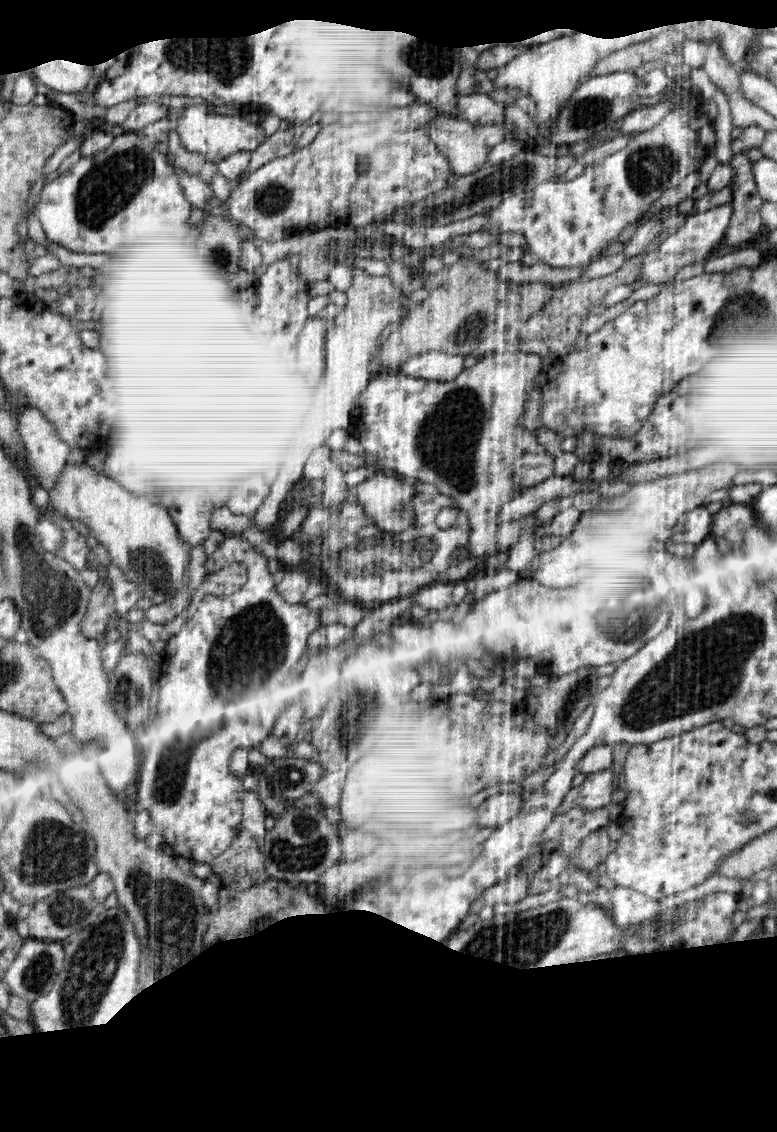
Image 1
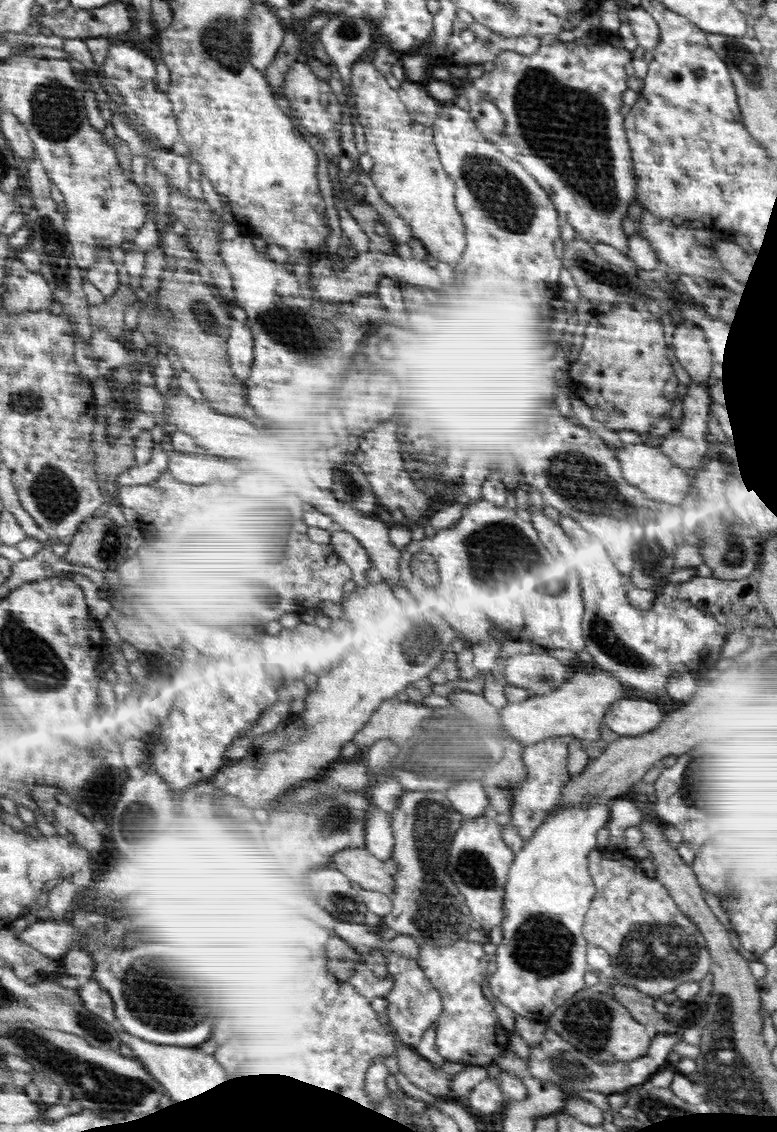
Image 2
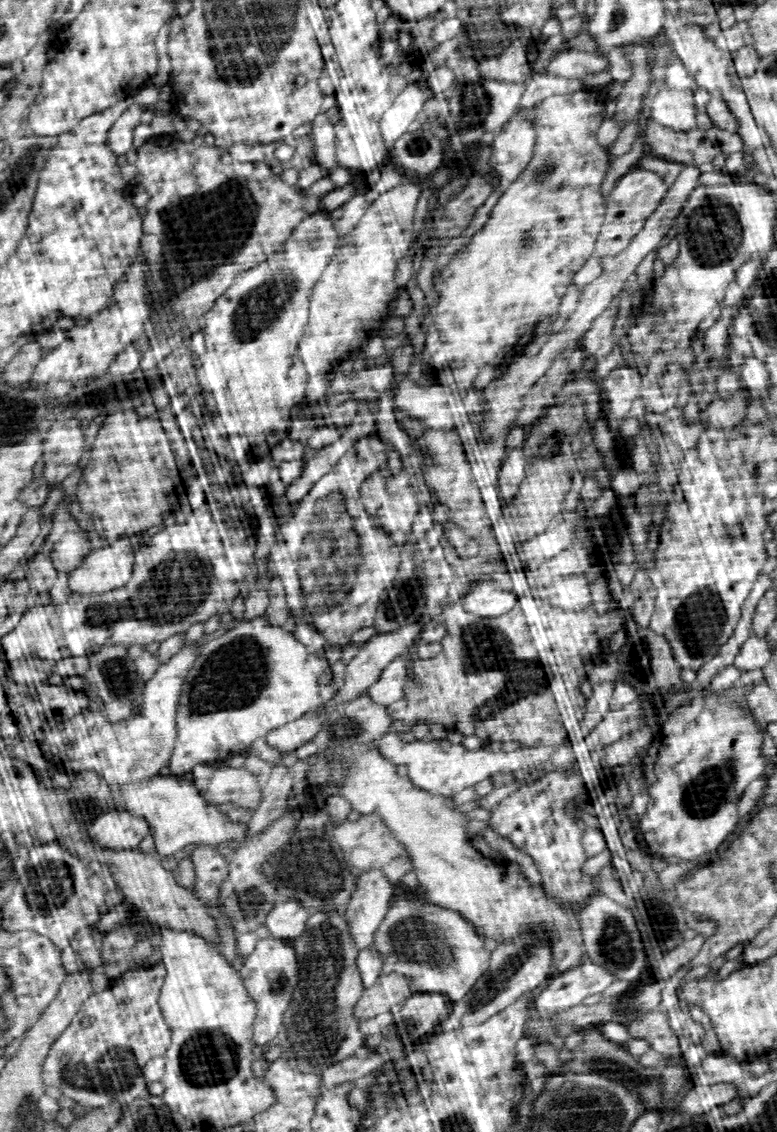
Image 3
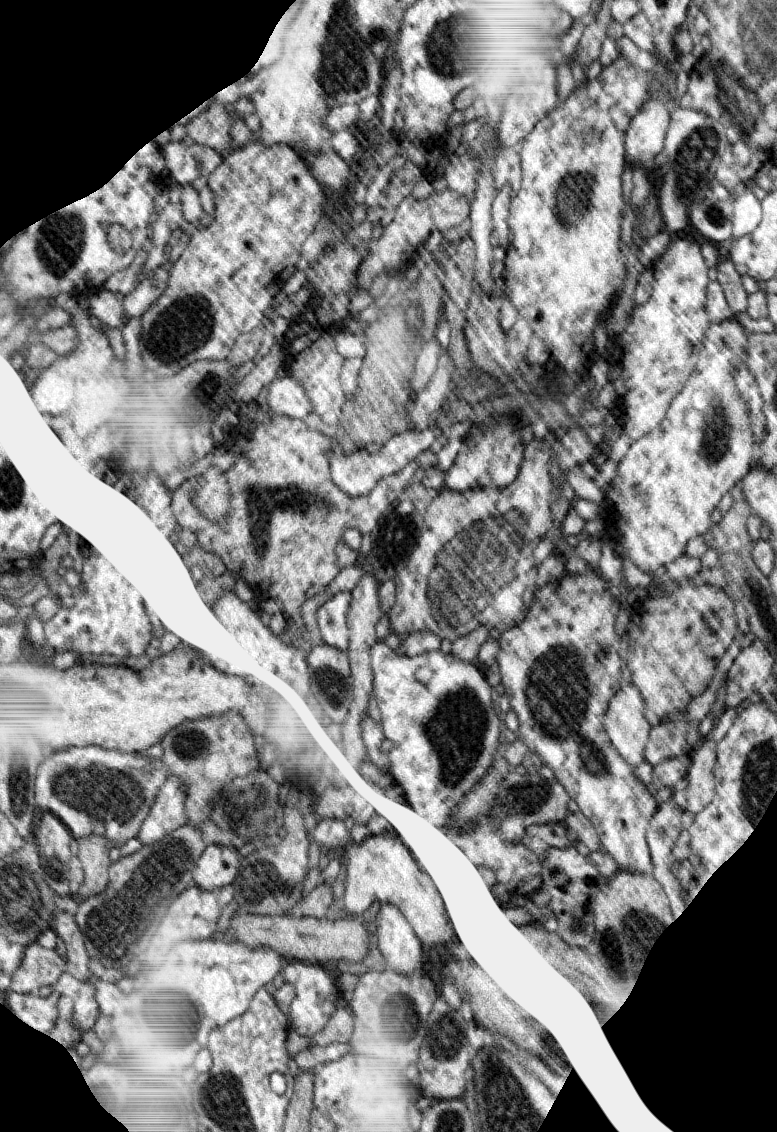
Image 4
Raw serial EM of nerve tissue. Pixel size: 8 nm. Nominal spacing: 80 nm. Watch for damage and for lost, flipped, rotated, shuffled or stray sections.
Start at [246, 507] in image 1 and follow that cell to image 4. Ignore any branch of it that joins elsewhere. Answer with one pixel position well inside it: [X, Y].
[331, 617]

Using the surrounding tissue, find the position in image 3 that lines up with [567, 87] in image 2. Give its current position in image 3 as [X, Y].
[201, 193]

